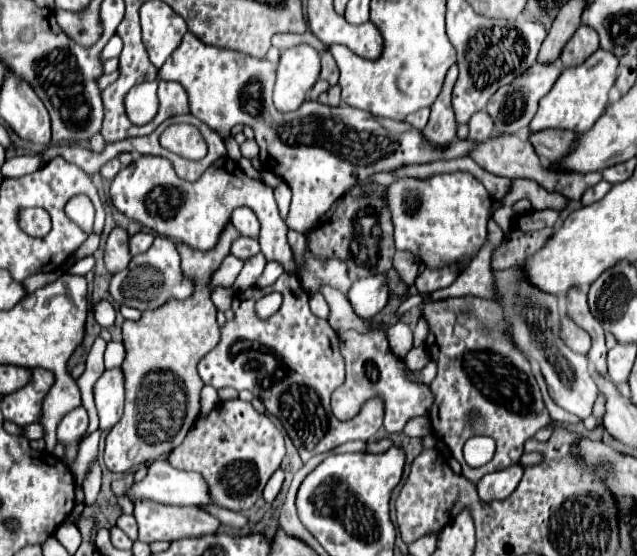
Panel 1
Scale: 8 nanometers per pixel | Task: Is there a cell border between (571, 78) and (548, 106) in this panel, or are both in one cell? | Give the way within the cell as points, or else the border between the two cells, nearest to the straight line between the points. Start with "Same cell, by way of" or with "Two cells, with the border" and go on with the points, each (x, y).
Same cell, by way of (556, 91)

